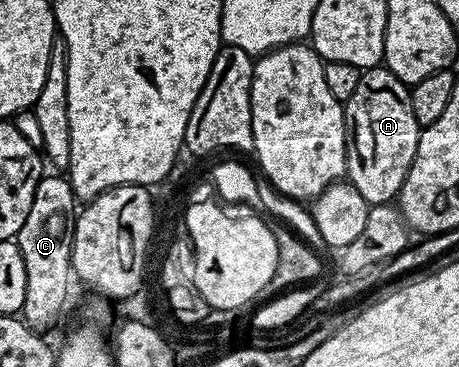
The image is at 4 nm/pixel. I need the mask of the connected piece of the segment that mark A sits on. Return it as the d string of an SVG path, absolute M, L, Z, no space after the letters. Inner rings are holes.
M377 66L361 71L358 87L344 104L344 125L348 131L348 171L347 179L356 187L358 194L366 202L386 204L395 201L400 195L406 174L414 162L418 150L420 123L414 118L414 106L410 106L409 85L402 83L386 66Z

